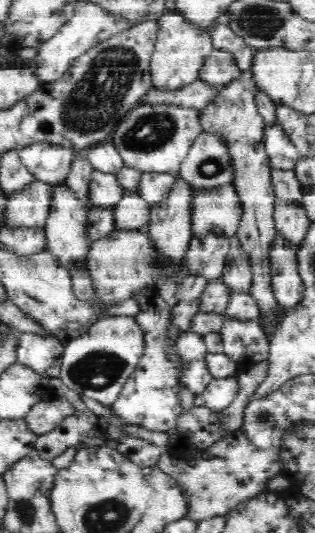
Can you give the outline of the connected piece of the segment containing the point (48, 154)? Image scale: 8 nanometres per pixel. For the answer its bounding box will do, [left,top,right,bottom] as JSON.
[18,143,78,185]

